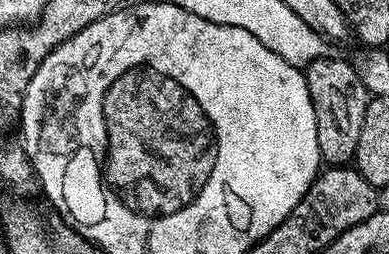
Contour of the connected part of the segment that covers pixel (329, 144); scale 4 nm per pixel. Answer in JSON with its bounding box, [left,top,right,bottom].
[304,57,372,165]

